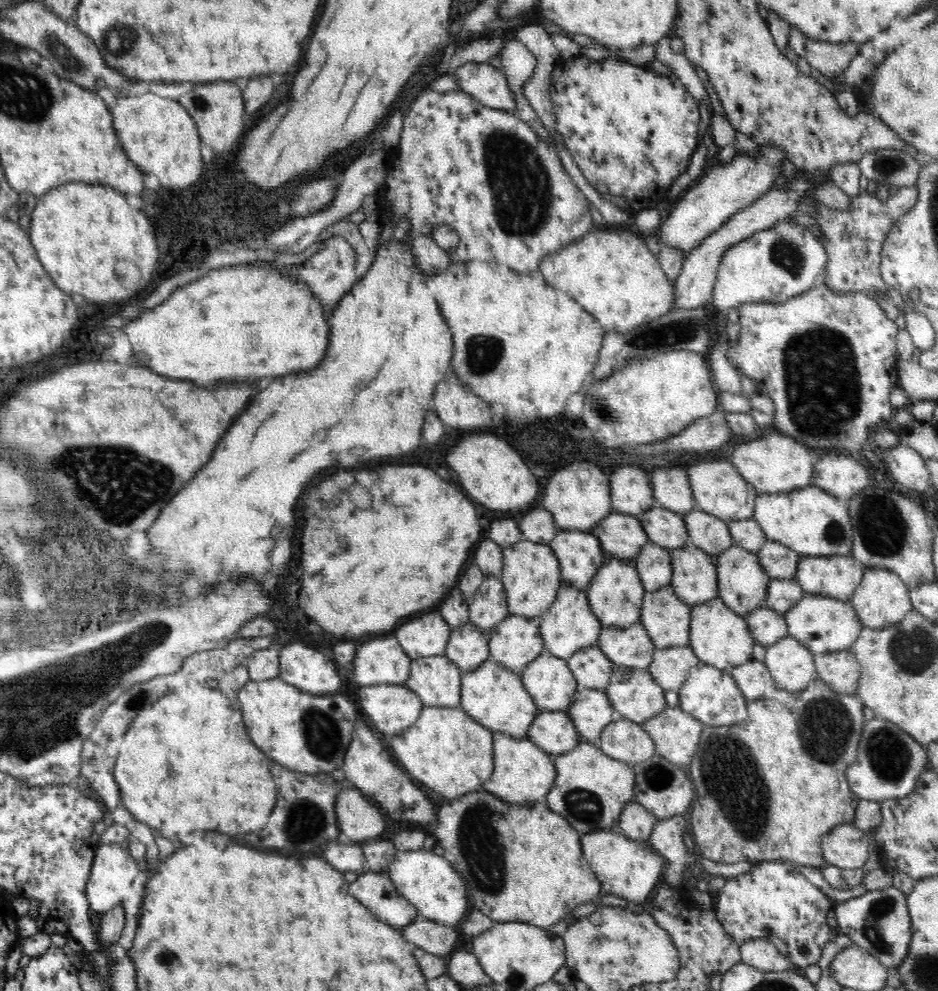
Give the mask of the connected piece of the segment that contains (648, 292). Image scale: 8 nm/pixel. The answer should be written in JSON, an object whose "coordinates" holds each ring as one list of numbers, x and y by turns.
{"coordinates":[[593,229,576,242,551,255,546,255,540,263,539,271,548,286,570,294,569,297,576,300,586,312,592,314,606,333,612,330,620,334,632,332,640,324,652,322,674,309,674,300,676,300,674,282,662,272,658,257,650,252,643,236,639,234,616,234,616,232]]}

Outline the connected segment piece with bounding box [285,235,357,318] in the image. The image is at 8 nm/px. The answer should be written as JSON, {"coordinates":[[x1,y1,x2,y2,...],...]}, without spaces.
{"coordinates":[[337,235,326,239,325,247,309,258,306,269,296,269,295,266,290,266,290,268,286,268,285,274,287,274,287,278,307,284,314,297,318,297,318,301,320,301,323,310,325,310,323,312,325,318,329,318,331,315,330,310,335,308,338,302,345,294,350,292,352,286,357,282,356,273,354,273,352,265,355,259,356,253,350,247,350,243,344,237]]}

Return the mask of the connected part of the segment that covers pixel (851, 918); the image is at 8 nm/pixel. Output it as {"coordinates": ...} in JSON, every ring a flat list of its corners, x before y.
{"coordinates":[[898,888,866,891,858,897,838,902,834,906,834,916,840,932,849,936,853,944,870,952,888,970,893,971,907,955,912,938,911,916,907,896]]}

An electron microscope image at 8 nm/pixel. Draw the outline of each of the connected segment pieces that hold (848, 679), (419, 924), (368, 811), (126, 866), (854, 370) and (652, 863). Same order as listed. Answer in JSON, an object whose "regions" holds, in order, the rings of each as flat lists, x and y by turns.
{"regions":[[[840,650,814,656,818,679,824,681,834,693,857,694,861,665,851,650]],[[415,920,413,924,401,927,399,932,413,947,422,948,426,952,443,958,447,958,458,942,458,931,454,927,438,925,430,920]],[[346,783,336,796,335,815,345,842,377,841,386,832,386,813]],[[125,845,102,846,88,876,88,908,104,913,120,908,120,900,132,900,128,888,132,888,134,876,138,876,138,861,129,855]],[[819,283,818,286,810,288,803,294,795,296,794,299,788,300,783,304,773,303,749,303,739,308,739,324,740,334,739,341,735,347,728,348,728,361,732,363,732,367,741,369,741,372,756,381,759,392,769,396,773,400,775,406,775,414,773,423,778,432,791,436,800,444,808,444,810,448,840,448,840,451,852,454,861,452,865,446,869,446,870,430,875,427,889,424,892,420,895,410,890,405,890,390,897,384,895,364,898,355,896,353,896,343,892,340,897,334,898,327,894,321,886,317,882,308,874,299,870,298,863,292,844,292,844,294,836,294,827,284]],[[599,829,593,833,581,833,584,858,598,877,603,894,614,894,631,904,641,904,652,894,660,882,660,874,666,869,666,860,654,851,643,848,639,841,629,839,624,833]]]}

